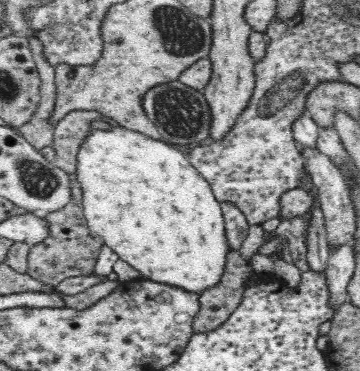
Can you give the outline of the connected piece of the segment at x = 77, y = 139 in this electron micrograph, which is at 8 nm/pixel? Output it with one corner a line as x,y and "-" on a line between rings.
75,110
55,124
51,144
55,150
54,165
65,170
71,177
76,170
78,148
90,132
90,122
100,120
102,115
94,110

